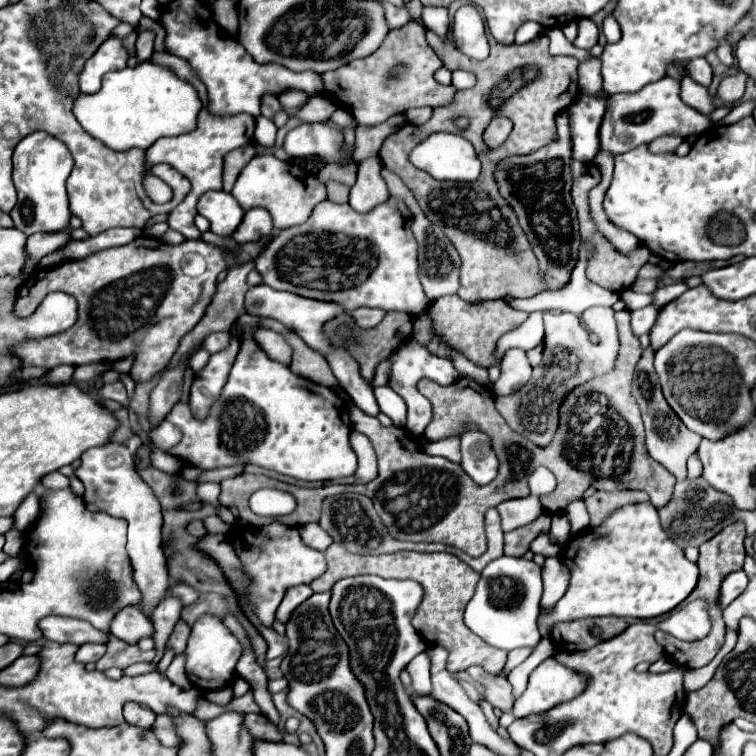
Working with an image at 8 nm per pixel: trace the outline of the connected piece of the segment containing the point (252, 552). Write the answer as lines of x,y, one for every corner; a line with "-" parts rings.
277,520
261,528
245,528
241,530
241,538
243,536
247,536
247,540
243,540
243,548
239,548
241,552
237,552
237,556
241,558
243,574
249,578
247,600
259,622
267,628
273,628
275,610
285,592
293,586
311,584
315,578
319,578
327,568
325,556
323,552
307,548
299,538
297,528
289,528

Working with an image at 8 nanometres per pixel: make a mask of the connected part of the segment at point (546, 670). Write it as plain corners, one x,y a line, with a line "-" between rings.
547,658
531,672
527,690
513,704
513,714
515,718
521,718
535,712
547,712
579,695
586,683
585,675
557,664
555,658

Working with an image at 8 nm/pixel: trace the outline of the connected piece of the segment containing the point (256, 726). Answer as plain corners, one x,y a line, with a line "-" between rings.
245,714
243,716
243,724
251,732
253,738
269,740
269,742
279,742
281,740
279,728
273,726
263,714

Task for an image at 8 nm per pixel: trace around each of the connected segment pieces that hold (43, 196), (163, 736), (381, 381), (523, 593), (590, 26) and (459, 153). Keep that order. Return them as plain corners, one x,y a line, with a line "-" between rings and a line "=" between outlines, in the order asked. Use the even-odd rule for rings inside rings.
33,132
23,138
13,154
13,182
19,194
19,202
9,212
13,224
23,234
35,232
63,232
69,228
69,202
65,192
65,180
71,174
73,158
67,146
49,136
47,132
=
163,714
163,716
157,716
153,728
155,736
165,744
165,746
179,746
181,744
181,738
177,734
177,728
175,728
175,720
171,720
171,716
=
387,360
382,361
376,368
374,377
370,382
372,388
386,385
389,381
390,364
=
501,556
497,560
491,560
483,568
475,596
465,608
467,628
481,636
489,646
497,646
501,650
515,650
521,646
537,648
541,640
541,632
537,628
539,600
543,592
541,574
543,568
533,560
515,556
-
493,584
517,584
517,592
493,592
=
583,18
583,20
579,20
579,34
577,34
577,38
575,38
573,44
577,48
591,50
597,44
597,34
599,34
599,30
597,30
595,22
589,20
589,18
=
445,132
431,134
423,142
419,142
409,152
409,160
419,170
425,170
427,174
431,174
435,180
449,180
449,182
471,184
473,180
479,178
479,170
481,170
481,162
477,158
473,146
469,144
469,140
465,140
459,134
445,134

